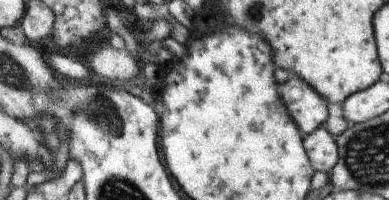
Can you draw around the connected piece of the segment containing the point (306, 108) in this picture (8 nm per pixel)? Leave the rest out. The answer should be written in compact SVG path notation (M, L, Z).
M290 79L280 85L282 101L304 137L326 123L329 103L303 79Z

